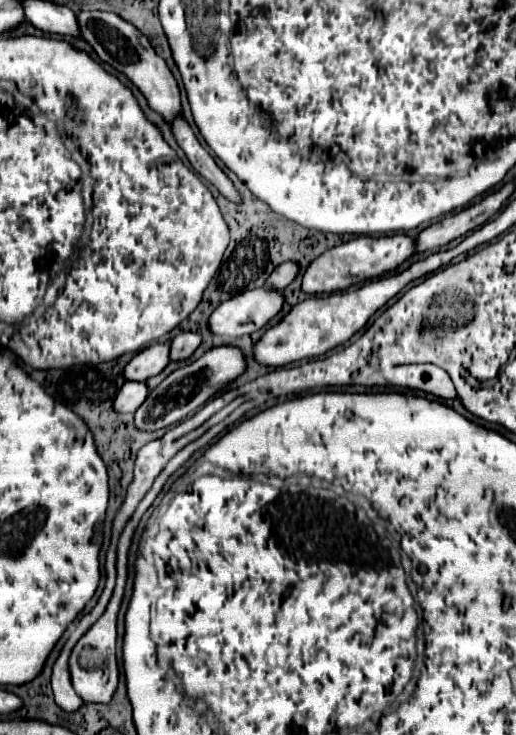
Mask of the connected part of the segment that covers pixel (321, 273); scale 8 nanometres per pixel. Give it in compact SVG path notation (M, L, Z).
M383 235L383 237L357 237L353 241L341 243L321 257L317 257L303 275L303 291L309 295L333 293L347 289L365 279L381 277L387 271L397 269L405 259L415 255L415 237L409 235Z

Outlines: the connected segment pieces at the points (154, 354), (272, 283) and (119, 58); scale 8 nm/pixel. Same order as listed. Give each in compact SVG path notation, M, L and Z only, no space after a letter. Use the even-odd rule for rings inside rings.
M169 341L145 347L125 365L125 379L147 381L149 377L161 373L169 361Z
M287 261L287 263L281 263L279 267L275 267L275 271L271 273L267 285L269 287L279 287L279 289L285 289L295 277L299 275L299 263L295 261Z
M83 11L77 15L77 19L79 19L81 33L83 33L85 41L95 49L99 59L109 63L119 73L123 73L143 93L143 97L147 99L147 105L155 113L159 113L165 119L165 123L171 125L173 119L183 113L179 85L177 85L171 69L167 67L167 63L151 47L149 39L143 33L139 33L133 25L129 25L127 21L119 19L113 13L101 13L101 11L87 13L87 11Z

